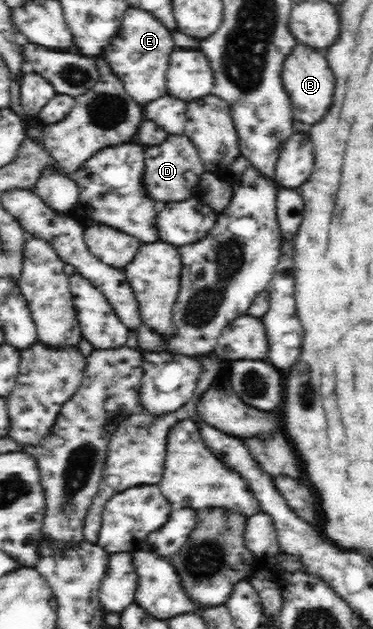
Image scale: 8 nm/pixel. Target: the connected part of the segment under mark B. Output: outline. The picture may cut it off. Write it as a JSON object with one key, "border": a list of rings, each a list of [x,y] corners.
{"border":[[[296,45],[291,50],[292,53],[287,55],[280,75],[280,78],[283,79],[284,90],[292,100],[295,119],[302,121],[302,123],[316,123],[326,115],[326,111],[332,105],[332,95],[334,95],[332,71],[330,71],[324,55],[314,51],[312,47]]]}

